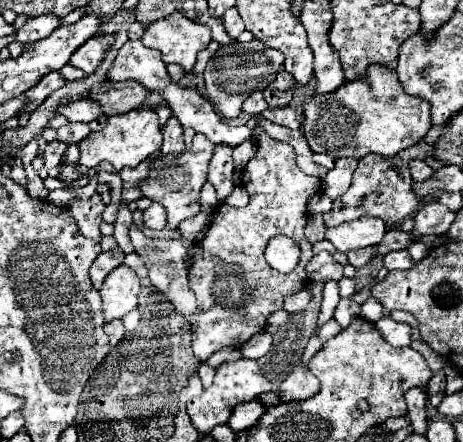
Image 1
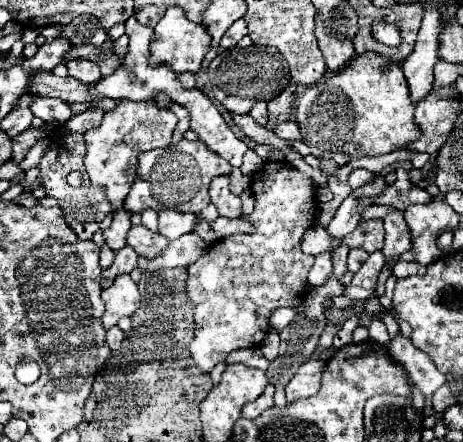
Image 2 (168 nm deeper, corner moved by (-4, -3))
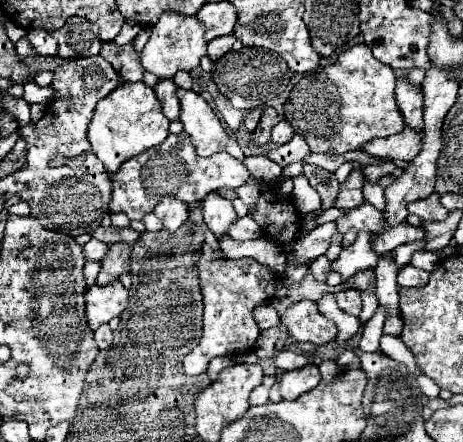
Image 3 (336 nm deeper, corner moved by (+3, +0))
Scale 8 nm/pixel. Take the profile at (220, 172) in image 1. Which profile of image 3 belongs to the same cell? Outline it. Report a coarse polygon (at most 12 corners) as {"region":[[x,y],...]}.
{"region":[[219,193],[203,201],[203,219],[217,239],[229,235],[237,213]]}

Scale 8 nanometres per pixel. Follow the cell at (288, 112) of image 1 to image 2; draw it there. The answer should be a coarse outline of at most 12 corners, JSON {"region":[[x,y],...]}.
{"region":[[296,120],[282,122],[274,128],[284,140],[300,140]]}

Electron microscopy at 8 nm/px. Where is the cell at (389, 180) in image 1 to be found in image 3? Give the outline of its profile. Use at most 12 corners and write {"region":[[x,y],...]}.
{"region":[[325,223],[293,243],[293,261],[313,263],[327,251],[335,223]]}

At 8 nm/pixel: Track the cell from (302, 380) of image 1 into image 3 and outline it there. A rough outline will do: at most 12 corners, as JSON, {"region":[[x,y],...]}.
{"region":[[317,365],[283,373],[283,399],[297,399],[321,383]]}

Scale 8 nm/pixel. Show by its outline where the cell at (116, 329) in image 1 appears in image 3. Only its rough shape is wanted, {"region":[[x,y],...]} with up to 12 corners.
{"region":[[101,325],[95,331],[99,349],[107,349],[113,341],[109,325]]}

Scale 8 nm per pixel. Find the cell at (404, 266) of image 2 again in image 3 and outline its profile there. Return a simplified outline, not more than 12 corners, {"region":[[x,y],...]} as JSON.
{"region":[[407,265],[399,271],[399,287],[421,287],[429,273]]}

